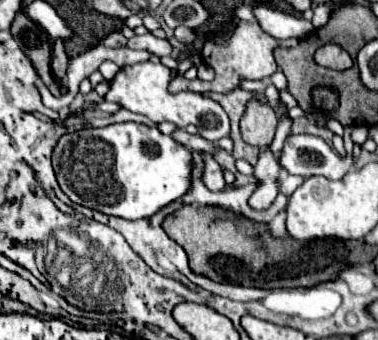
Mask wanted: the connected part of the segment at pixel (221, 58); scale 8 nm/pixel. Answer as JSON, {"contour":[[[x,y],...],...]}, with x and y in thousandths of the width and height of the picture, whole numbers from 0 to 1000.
{"contour":[[[632,68],[606,121],[601,126],[542,126],[537,144],[532,144],[532,168],[537,179],[563,197],[569,209],[569,238],[532,238],[532,232],[511,232],[511,238],[495,238],[495,232],[452,232],[447,244],[447,268],[452,274],[468,274],[468,268],[521,268],[521,274],[553,274],[553,268],[585,268],[585,274],[606,274],[611,262],[627,256],[627,244],[638,232],[696,232],[696,226],[712,226],[733,209],[733,185],[728,185],[728,168],[722,168],[722,150],[728,138],[780,138],[788,132],[788,115],[770,112],[759,118],[722,115],[717,103],[701,103],[701,91],[690,91],[690,74],[685,68]]]}

